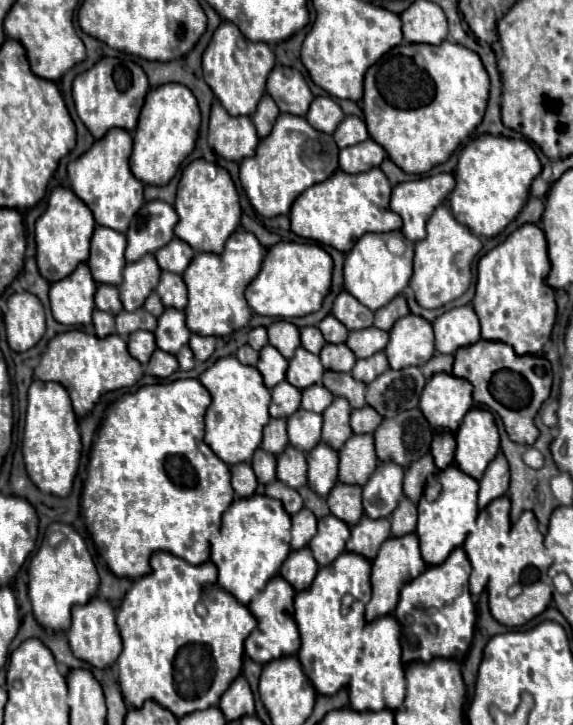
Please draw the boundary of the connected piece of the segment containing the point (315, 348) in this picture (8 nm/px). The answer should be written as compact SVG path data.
M303 327L301 345L311 353L319 353L319 349L323 349L323 345L325 345L325 339L317 327Z

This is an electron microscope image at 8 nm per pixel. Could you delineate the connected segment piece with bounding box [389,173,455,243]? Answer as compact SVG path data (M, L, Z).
M437 173L413 181L403 181L393 187L391 209L403 219L403 235L409 241L423 239L425 223L433 209L441 205L451 189L455 187L455 177L451 173Z

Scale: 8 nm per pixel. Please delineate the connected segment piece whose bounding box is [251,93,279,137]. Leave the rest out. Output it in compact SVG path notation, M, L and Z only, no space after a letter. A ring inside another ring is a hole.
M265 93L255 109L255 113L251 115L251 121L257 127L259 137L265 137L267 133L271 133L271 125L275 123L275 117L279 115L279 107L275 105L275 101L271 99L269 93Z

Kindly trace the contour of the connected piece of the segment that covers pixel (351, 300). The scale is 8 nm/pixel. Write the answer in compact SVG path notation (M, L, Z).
M341 291L333 303L331 311L349 331L365 329L373 325L373 311L361 305L349 291Z

